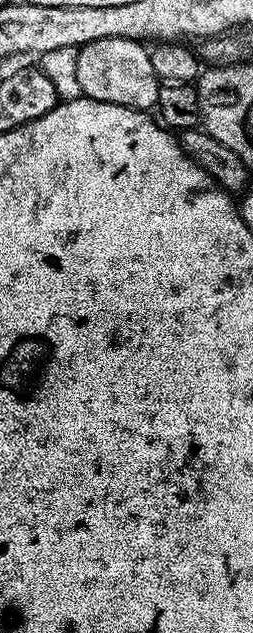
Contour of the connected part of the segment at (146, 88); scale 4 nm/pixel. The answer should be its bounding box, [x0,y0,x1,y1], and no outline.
[76,38,160,110]

